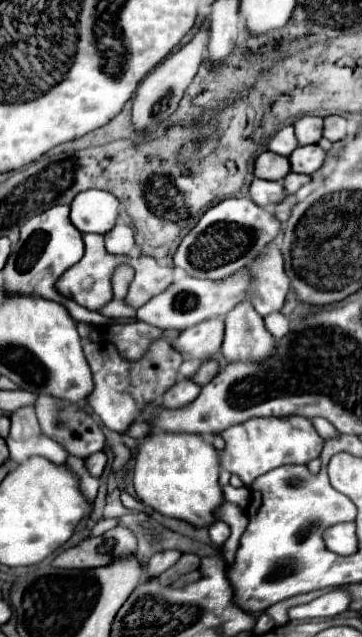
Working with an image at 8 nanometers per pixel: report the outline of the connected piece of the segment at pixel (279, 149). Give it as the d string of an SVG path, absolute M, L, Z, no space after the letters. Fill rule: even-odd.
M288 125L288 127L282 127L270 141L268 149L274 151L274 153L280 153L284 157L288 157L294 149L298 147L298 139L296 139L296 133L294 133L294 127Z

